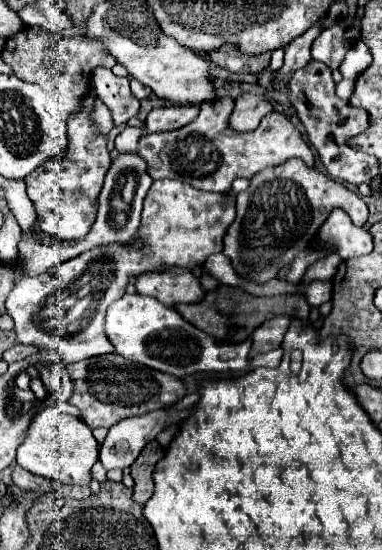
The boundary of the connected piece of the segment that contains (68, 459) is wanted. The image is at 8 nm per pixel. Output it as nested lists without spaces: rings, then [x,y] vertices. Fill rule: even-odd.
[[[48,406],[34,416],[30,428],[18,446],[16,462],[32,474],[54,478],[62,484],[90,484],[90,468],[98,460],[98,442],[92,430],[80,420],[64,412],[60,406]]]

